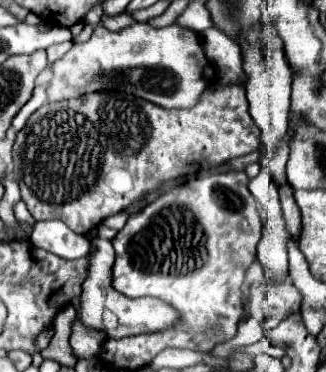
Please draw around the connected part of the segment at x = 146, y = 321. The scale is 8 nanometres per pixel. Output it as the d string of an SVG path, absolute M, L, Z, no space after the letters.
M94 238L90 254L92 260L88 268L88 278L82 286L80 312L76 314L76 320L80 320L80 324L104 332L108 338L124 338L124 336L164 330L178 320L178 312L158 298L128 298L112 288L110 270L114 264L114 248L106 238Z

